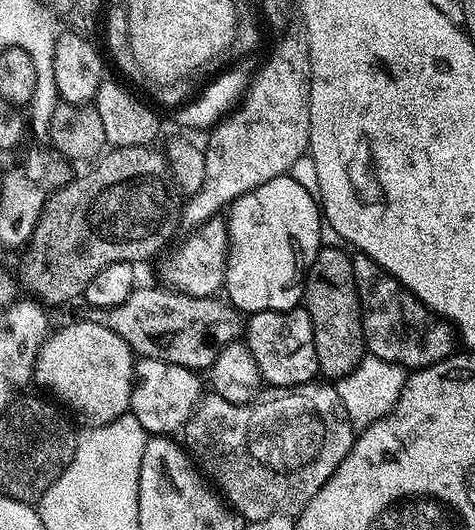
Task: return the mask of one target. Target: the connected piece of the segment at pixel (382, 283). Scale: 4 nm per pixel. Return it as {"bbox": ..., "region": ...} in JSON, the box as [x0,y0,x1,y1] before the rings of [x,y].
{"bbox":[351,252,457,370],"region":[[[355,252],[351,265],[363,315],[363,342],[370,355],[400,364],[404,370],[428,368],[452,355],[451,347],[457,344],[457,338],[446,320],[430,312],[408,288],[364,252]]]}

